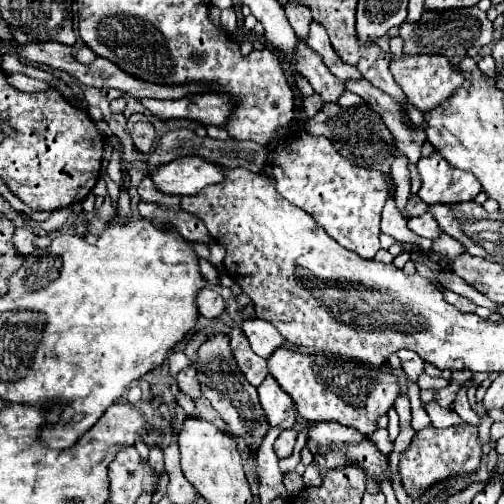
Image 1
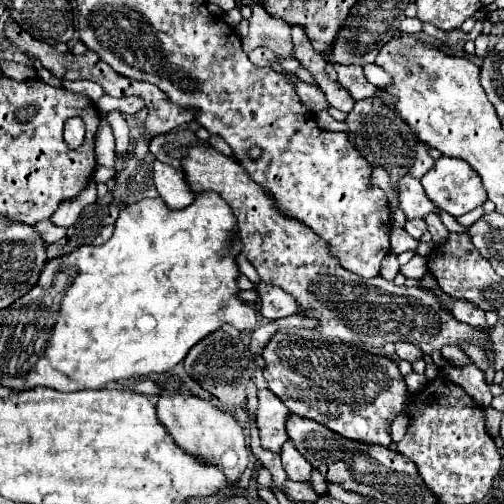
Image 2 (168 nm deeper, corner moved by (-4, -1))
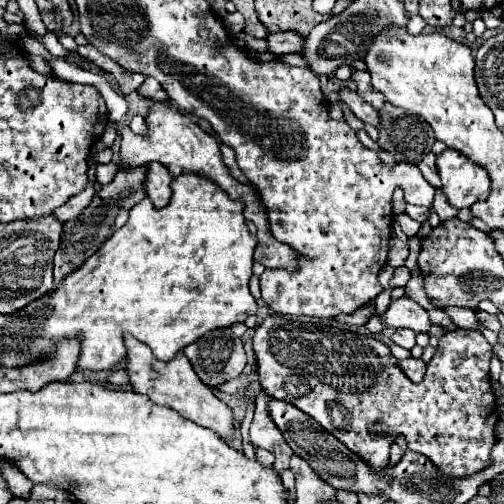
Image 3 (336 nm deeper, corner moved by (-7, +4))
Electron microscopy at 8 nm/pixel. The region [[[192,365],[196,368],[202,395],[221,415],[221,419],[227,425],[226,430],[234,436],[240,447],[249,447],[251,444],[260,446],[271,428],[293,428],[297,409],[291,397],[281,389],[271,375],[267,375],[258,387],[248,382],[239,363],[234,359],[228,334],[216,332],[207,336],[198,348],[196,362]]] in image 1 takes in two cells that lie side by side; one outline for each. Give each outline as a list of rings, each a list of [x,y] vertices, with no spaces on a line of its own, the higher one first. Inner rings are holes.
[[[216,332],[207,336],[198,348],[196,362],[192,365],[196,368],[202,395],[221,415],[227,425],[226,430],[234,436],[237,445],[260,446],[270,428],[260,406],[257,387],[247,381],[239,363],[234,359],[228,334]]]
[[[267,375],[264,382],[257,387],[257,392],[269,428],[292,429],[297,409],[291,397],[281,389],[274,377]]]

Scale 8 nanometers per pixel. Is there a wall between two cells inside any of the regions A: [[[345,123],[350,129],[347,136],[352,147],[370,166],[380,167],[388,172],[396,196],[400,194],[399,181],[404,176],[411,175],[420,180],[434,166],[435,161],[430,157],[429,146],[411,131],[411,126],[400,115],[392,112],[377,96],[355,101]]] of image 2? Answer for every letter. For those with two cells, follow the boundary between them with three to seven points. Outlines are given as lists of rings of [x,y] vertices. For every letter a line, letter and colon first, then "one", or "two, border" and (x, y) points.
A: two, border (414, 134), (414, 160), (408, 170), (409, 174)

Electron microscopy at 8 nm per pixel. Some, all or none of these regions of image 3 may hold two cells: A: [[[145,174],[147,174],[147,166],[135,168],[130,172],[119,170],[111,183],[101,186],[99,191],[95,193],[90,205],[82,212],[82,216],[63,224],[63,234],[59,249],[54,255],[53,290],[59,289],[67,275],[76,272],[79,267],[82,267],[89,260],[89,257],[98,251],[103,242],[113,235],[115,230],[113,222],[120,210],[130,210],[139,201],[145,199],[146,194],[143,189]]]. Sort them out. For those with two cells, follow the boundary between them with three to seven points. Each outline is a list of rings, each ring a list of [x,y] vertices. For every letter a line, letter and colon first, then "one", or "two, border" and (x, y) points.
A: one

